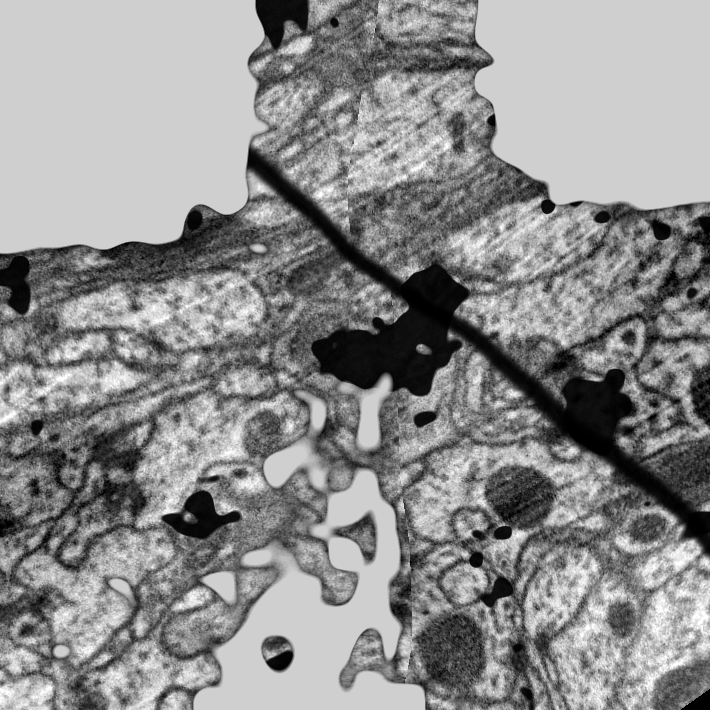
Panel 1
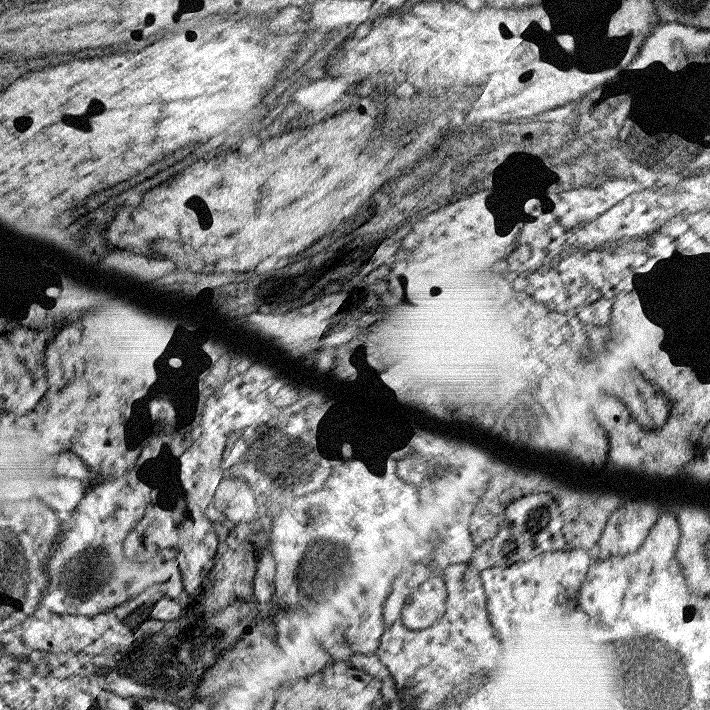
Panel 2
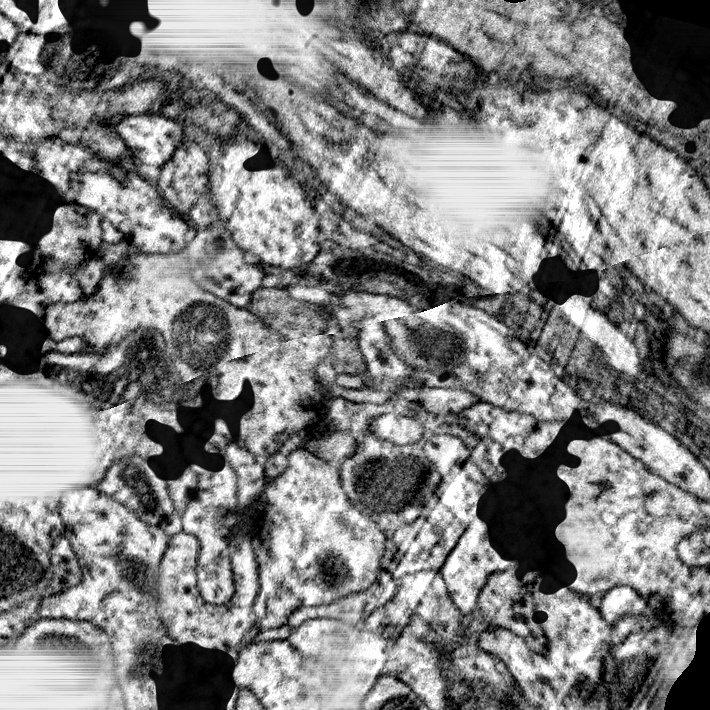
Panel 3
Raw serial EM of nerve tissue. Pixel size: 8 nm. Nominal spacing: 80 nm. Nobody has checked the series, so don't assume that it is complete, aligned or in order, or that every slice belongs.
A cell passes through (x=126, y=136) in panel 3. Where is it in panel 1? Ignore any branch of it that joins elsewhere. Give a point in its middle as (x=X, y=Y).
(x=71, y=349)

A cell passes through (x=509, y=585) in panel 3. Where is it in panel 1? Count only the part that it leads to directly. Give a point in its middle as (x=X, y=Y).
(x=639, y=414)

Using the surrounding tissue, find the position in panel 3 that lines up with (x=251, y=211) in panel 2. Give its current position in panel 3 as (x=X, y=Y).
(x=494, y=244)

